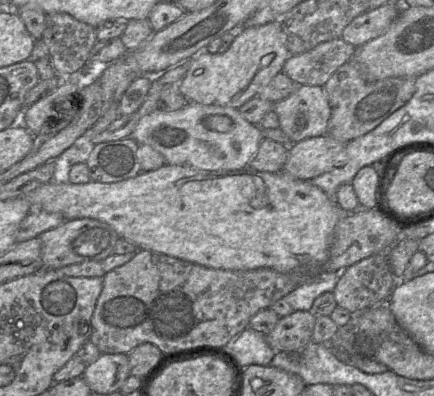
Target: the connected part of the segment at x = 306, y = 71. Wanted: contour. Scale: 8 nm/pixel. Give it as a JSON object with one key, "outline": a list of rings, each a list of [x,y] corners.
{"outline":[[[341,38],[326,41],[307,52],[290,55],[282,73],[300,85],[323,87],[333,73],[353,56],[355,49]]]}

